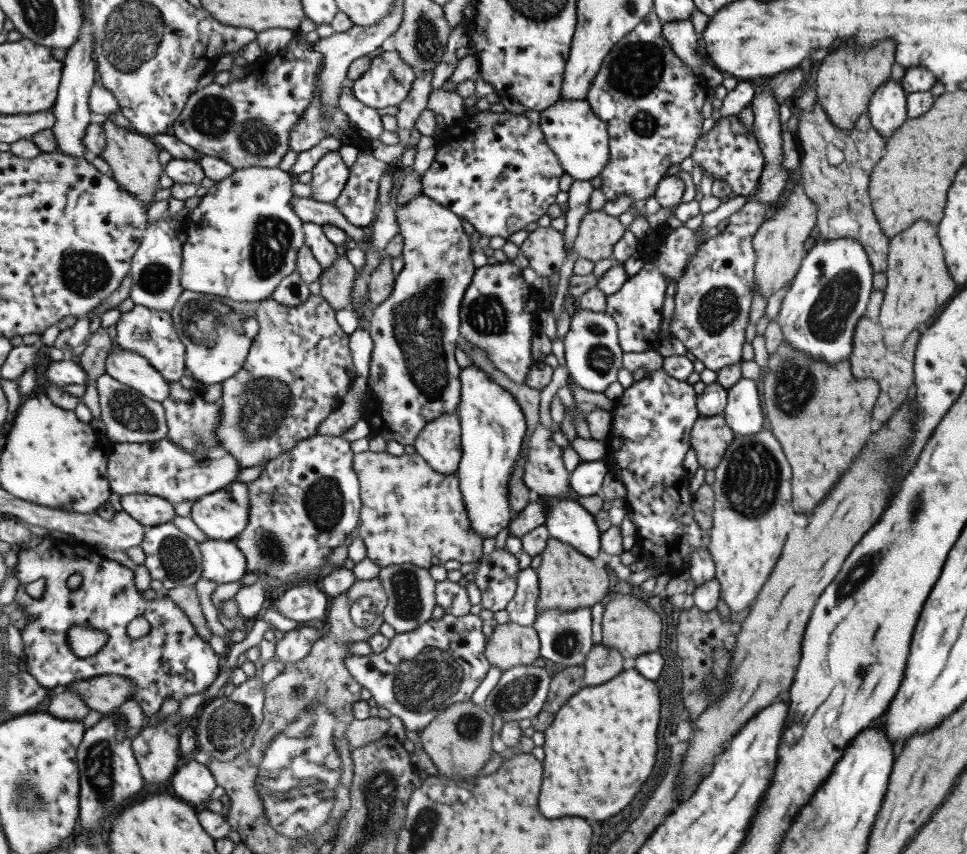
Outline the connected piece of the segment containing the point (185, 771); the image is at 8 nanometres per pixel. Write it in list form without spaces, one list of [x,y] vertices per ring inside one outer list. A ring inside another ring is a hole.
[[[192,760],[172,776],[171,790],[176,797],[199,808],[209,802],[218,782],[206,764]]]

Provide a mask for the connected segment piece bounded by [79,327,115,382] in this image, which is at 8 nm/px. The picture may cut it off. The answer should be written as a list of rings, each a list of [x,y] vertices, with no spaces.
[[[100,327],[90,337],[88,346],[80,355],[79,363],[91,382],[97,382],[107,372],[106,360],[114,343],[114,339],[107,335],[107,330]]]

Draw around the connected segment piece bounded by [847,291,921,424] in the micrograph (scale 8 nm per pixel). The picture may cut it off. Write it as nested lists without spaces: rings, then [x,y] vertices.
[[[872,291],[871,296],[868,297],[865,312],[861,314],[859,322],[855,324],[851,339],[851,350],[847,358],[854,378],[873,378],[879,384],[879,396],[877,396],[877,402],[875,402],[875,406],[871,410],[871,420],[875,420],[877,424],[885,422],[889,418],[889,414],[905,400],[907,392],[912,391],[914,350],[921,333],[920,330],[909,332],[905,340],[900,344],[899,350],[890,351],[883,342],[882,331],[878,324],[881,301],[882,292]]]

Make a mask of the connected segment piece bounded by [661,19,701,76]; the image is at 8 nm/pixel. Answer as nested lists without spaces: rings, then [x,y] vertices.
[[[689,19],[673,21],[661,25],[662,37],[669,44],[675,56],[678,56],[696,75],[701,76],[697,36]]]

